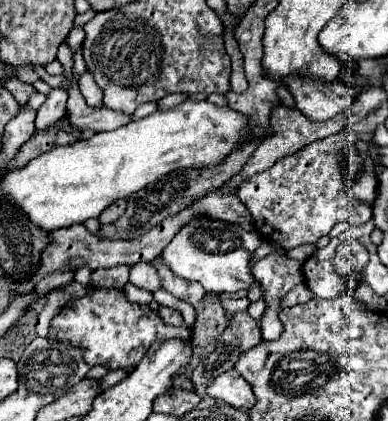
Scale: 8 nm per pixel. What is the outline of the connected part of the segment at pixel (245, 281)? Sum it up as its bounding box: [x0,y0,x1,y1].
[162,217,260,293]

